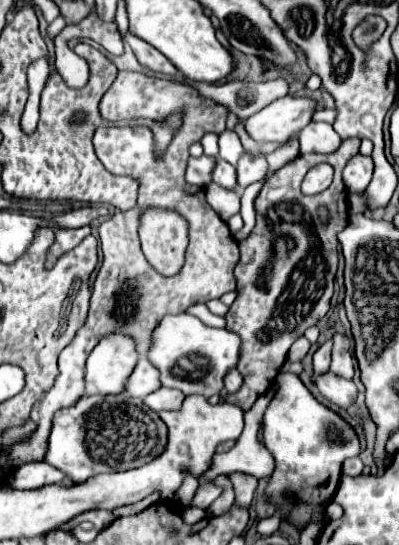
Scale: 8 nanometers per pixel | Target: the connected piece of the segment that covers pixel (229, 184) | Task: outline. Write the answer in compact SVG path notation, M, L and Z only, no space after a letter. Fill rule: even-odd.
M217 158L217 162L215 162L215 168L213 168L213 172L211 172L211 178L213 178L213 182L221 184L223 188L229 188L229 190L233 190L233 188L235 188L235 176L237 176L237 172L235 172L235 166L231 166L229 162L225 162L225 160Z

